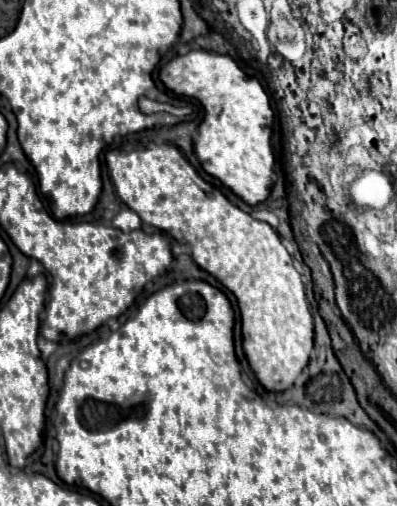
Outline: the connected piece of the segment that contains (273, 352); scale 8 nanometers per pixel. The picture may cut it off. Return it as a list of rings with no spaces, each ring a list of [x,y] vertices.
[[[149,145],[145,149],[131,151],[113,149],[107,153],[105,161],[119,199],[129,209],[133,209],[145,225],[163,229],[175,241],[189,243],[193,261],[237,297],[241,311],[243,353],[259,383],[267,391],[289,389],[309,363],[309,355],[313,351],[313,319],[309,313],[301,275],[295,271],[291,255],[287,253],[271,225],[253,219],[251,215],[235,207],[219,189],[213,189],[213,185],[203,181],[183,157],[183,153],[173,145]]]

